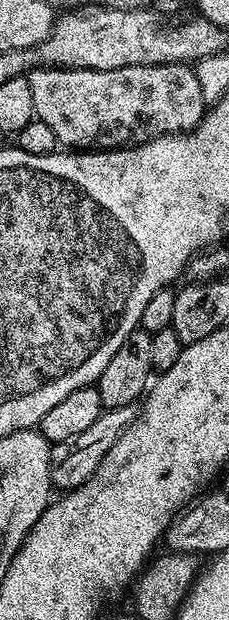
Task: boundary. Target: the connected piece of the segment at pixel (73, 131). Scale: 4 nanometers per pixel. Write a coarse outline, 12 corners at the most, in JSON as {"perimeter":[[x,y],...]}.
{"perimeter":[[186,64],[29,71],[35,119],[97,152],[193,130]]}

